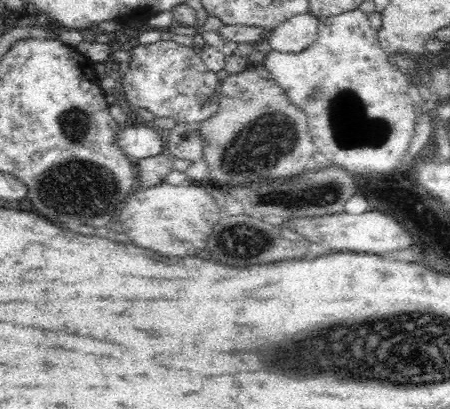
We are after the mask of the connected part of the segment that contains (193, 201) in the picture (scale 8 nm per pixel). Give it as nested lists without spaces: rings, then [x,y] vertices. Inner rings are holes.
[[[188,181],[178,186],[164,183],[149,189],[136,188],[125,202],[118,221],[122,226],[122,232],[130,238],[130,244],[159,252],[163,256],[193,256],[207,246],[213,227],[219,222],[221,216],[215,201],[208,193],[205,183]]]

